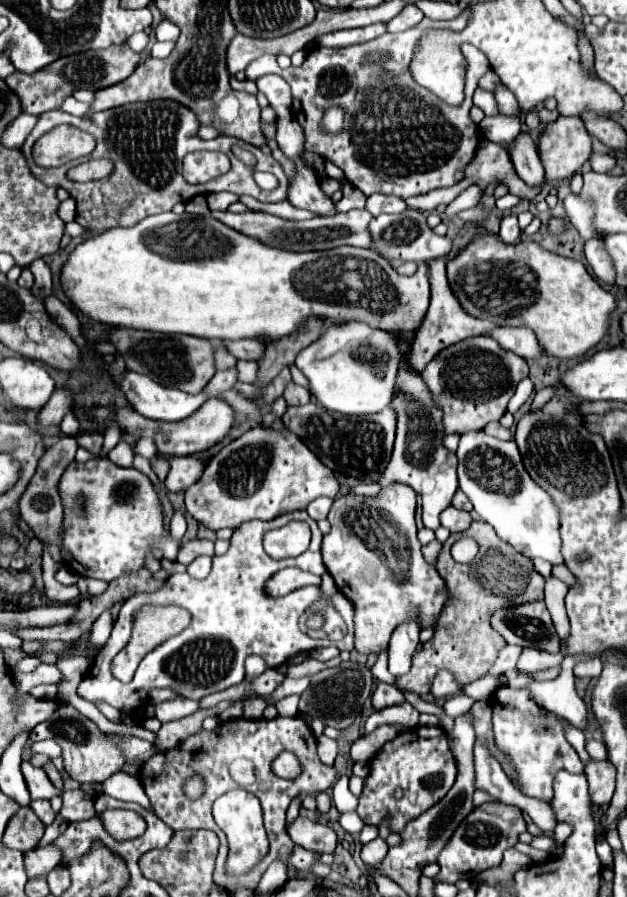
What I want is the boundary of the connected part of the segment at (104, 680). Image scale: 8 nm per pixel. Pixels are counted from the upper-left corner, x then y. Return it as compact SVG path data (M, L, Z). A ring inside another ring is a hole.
M297 510L291 514L285 514L281 518L275 518L271 522L245 522L241 528L237 528L231 536L229 550L223 556L213 558L213 570L205 580L195 580L189 574L173 574L165 580L165 584L157 592L139 592L129 596L119 616L113 624L113 632L103 646L101 652L93 658L93 664L85 678L81 680L77 694L89 702L95 700L107 700L113 708L121 708L121 712L131 714L139 706L145 704L149 688L171 688L175 694L181 694L191 700L201 700L207 694L227 690L245 678L245 658L251 654L263 656L265 664L269 668L279 668L281 664L289 662L291 656L299 652L311 652L313 648L327 646L327 640L311 640L307 634L303 634L297 626L299 616L305 612L305 608L319 598L317 586L303 586L293 592L289 592L283 598L269 598L263 592L263 584L281 568L287 566L299 566L301 570L309 570L313 574L323 574L325 564L321 560L321 530L317 528L317 522L305 512ZM291 520L305 520L311 526L313 540L309 548L297 556L297 558L285 558L285 560L273 560L263 550L263 536L267 530L285 526ZM145 604L177 604L181 608L187 608L193 614L193 622L187 630L183 630L179 636L169 638L161 646L157 646L153 652L149 652L135 676L133 684L119 682L109 672L109 654L113 658L125 648L131 636L131 620L137 608Z

